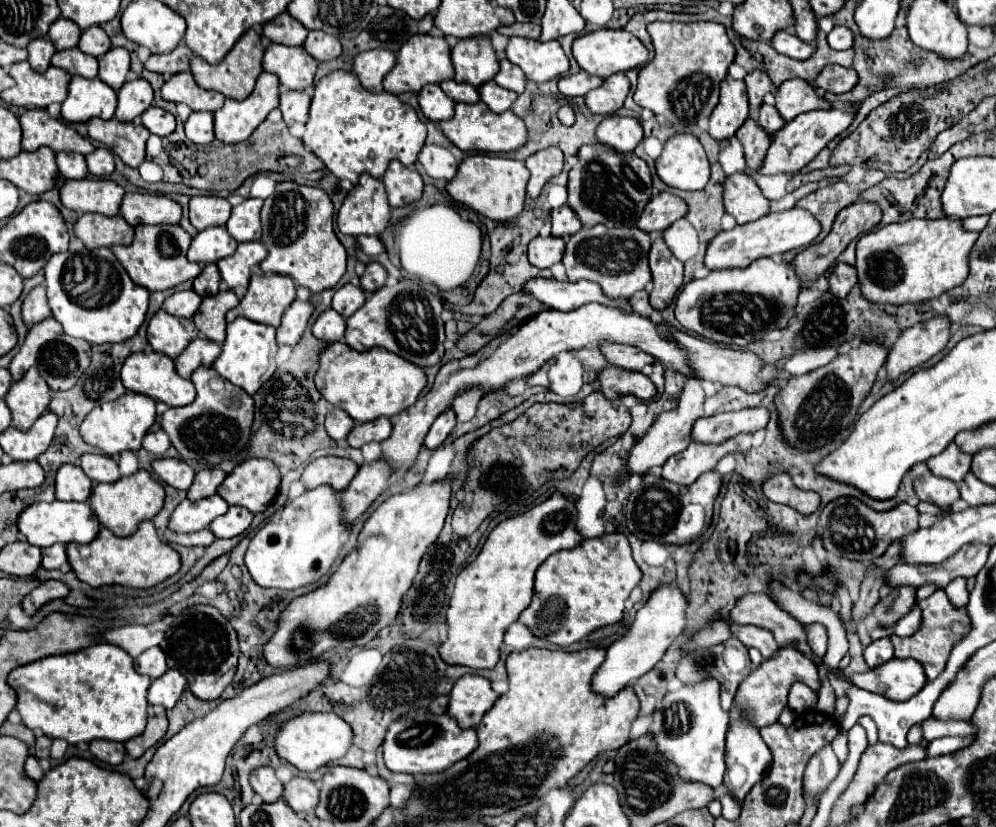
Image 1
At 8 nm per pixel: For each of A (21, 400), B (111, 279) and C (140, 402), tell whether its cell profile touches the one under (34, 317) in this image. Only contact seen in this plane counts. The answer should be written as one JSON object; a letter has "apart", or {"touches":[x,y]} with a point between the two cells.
{"A":"apart","B":{"touches":[47,299]},"C":"apart"}

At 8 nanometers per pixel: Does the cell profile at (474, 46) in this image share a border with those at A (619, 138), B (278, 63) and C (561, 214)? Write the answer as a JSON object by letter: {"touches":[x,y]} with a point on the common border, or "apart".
{"A":"apart","B":"apart","C":"apart"}

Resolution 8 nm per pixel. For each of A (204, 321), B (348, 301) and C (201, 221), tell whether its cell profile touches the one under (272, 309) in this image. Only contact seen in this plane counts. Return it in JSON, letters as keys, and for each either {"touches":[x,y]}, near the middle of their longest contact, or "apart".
{"A":{"touches":[228,310]},"B":"apart","C":"apart"}

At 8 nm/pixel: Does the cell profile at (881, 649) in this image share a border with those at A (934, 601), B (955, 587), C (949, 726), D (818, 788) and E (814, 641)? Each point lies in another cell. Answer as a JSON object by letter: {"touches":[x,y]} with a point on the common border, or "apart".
{"A":{"touches":[893,646]},"B":"apart","C":"apart","D":"apart","E":"apart"}

